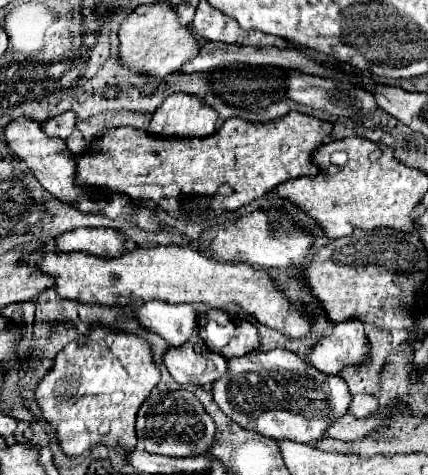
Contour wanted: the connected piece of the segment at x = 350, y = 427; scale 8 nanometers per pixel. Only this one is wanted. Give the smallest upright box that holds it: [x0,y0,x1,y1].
[327,412,385,440]

